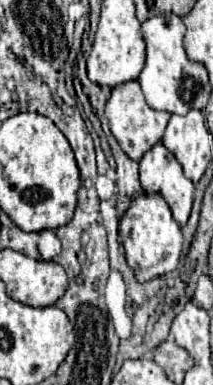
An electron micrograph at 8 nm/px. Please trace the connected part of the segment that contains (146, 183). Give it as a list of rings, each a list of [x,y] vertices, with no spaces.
[[[156,144],[140,160],[140,184],[144,192],[158,192],[168,202],[172,216],[180,226],[188,222],[195,187],[162,144]]]

